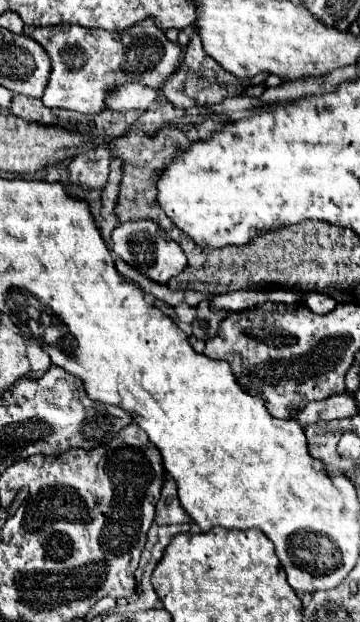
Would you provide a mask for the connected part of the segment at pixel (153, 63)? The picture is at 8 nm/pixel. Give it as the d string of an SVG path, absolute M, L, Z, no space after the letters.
M145 19L117 33L77 25L25 25L23 33L33 37L51 57L51 77L43 95L43 105L51 109L59 107L77 113L99 113L105 109L105 93L113 87L143 83L157 89L175 71L181 59L179 43L169 41L165 31L157 27L153 19Z

